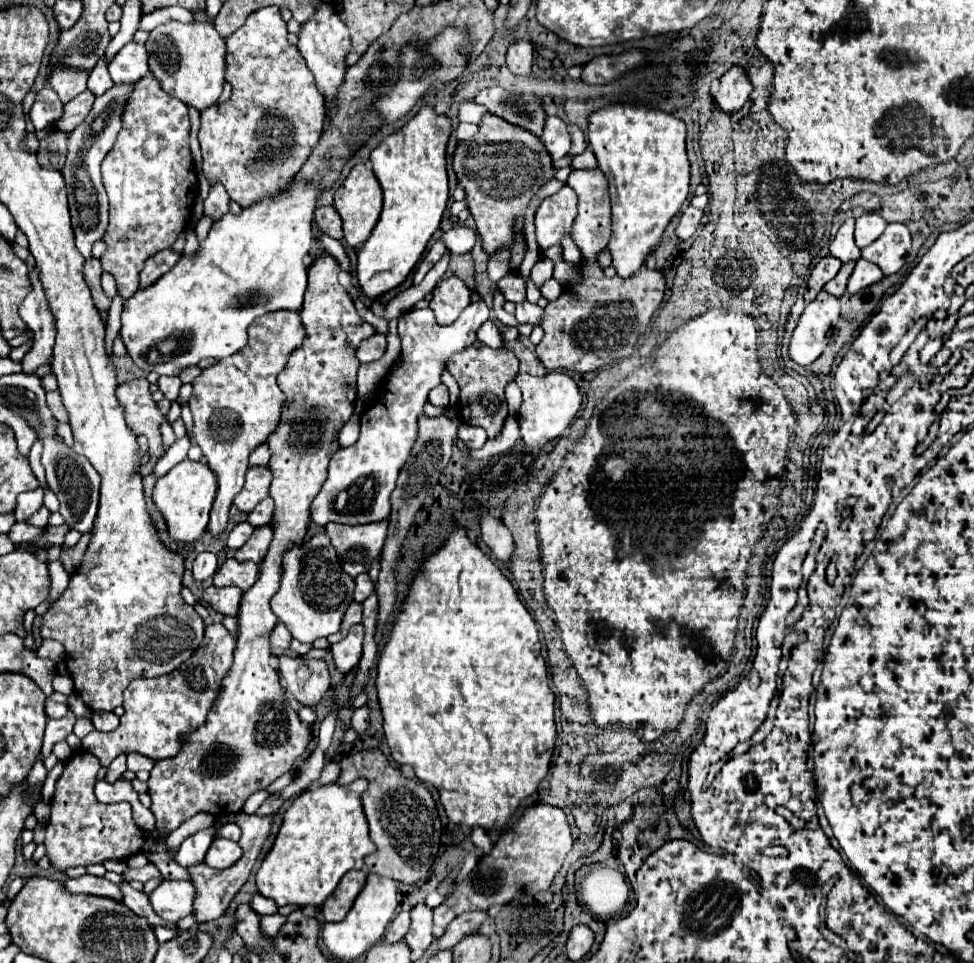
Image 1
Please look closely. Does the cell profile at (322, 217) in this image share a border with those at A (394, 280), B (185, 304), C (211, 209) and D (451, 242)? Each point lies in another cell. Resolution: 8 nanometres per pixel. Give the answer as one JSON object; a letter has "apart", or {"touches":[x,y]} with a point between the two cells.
{"A":"apart","B":{"touches":[314,217]},"C":"apart","D":"apart"}

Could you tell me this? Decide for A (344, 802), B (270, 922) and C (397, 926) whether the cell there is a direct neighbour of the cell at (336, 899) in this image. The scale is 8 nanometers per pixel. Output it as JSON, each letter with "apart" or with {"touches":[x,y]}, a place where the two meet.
{"A":{"touches":[338,883]},"B":"apart","C":"apart"}

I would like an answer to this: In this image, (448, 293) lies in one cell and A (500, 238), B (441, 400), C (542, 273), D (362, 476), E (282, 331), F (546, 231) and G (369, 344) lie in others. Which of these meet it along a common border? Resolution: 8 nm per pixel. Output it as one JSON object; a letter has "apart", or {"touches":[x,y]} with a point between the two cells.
{"A":"apart","B":"apart","C":"apart","D":{"touches":[450,323]},"E":"apart","F":"apart","G":"apart"}

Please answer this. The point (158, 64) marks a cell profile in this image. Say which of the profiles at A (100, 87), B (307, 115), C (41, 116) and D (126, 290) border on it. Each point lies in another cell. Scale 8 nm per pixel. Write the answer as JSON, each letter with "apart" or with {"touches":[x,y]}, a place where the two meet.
{"A":"apart","B":{"touches":[224,60]},"C":"apart","D":{"touches":[165,92]}}

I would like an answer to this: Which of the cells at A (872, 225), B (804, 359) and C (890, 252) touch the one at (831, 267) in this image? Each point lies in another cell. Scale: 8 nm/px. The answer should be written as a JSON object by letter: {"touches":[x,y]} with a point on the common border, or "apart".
{"A":"apart","B":{"touches":[815,297]},"C":"apart"}

